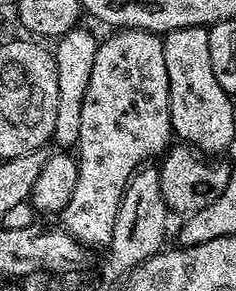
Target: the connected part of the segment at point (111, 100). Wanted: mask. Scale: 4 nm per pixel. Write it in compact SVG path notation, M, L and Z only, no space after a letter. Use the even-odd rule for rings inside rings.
M119 29L106 40L100 42L97 49L97 57L93 61L93 73L89 73L89 89L85 89L85 105L81 105L81 137L77 144L77 158L79 161L79 172L77 173L77 185L73 189L73 197L69 197L69 205L61 212L61 226L66 229L73 238L78 239L80 243L88 248L102 248L111 242L113 225L117 217L119 202L123 196L123 191L127 187L127 182L131 176L144 166L156 155L162 156L167 148L172 146L173 132L171 130L171 114L169 113L169 73L165 69L165 53L163 52L163 40L154 31L133 31L130 29Z

